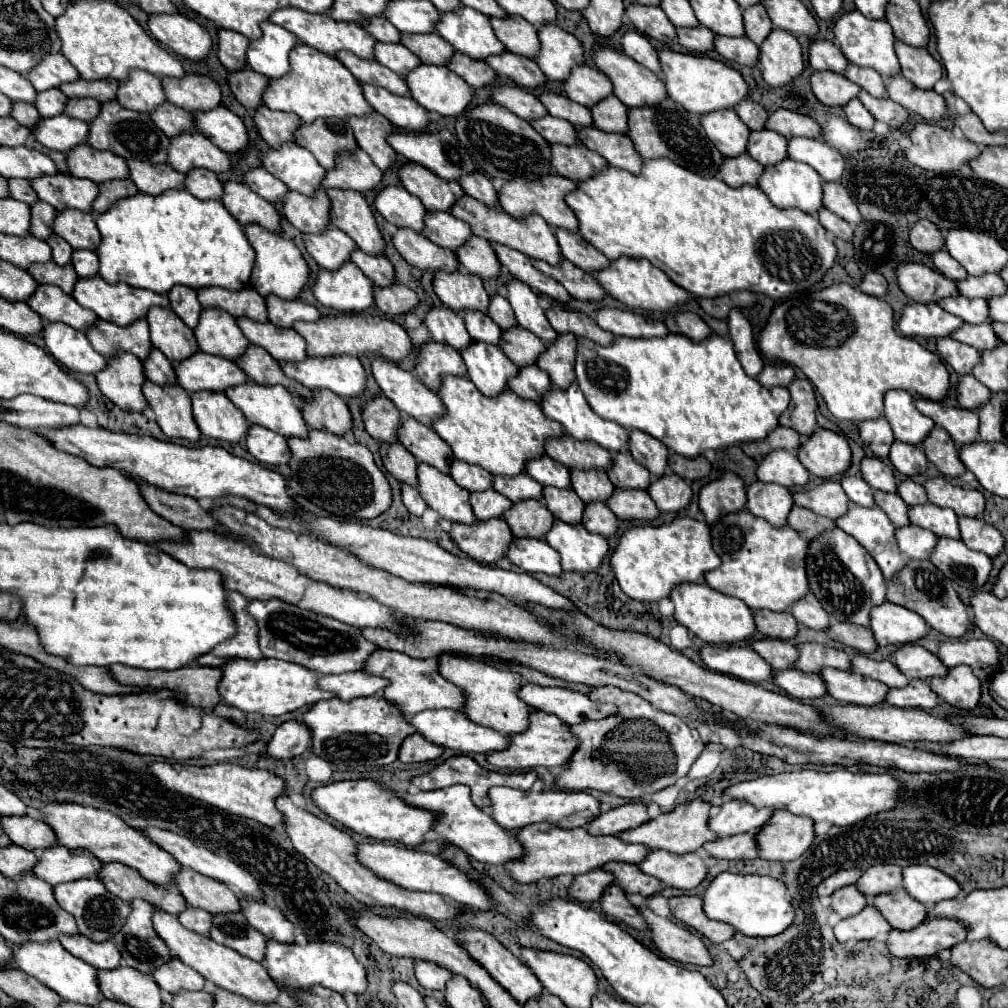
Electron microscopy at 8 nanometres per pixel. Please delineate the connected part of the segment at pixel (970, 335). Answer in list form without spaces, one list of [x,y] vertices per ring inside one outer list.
[[[964,324],[960,330],[956,330],[952,334],[952,338],[960,340],[968,346],[974,346],[976,350],[994,350],[1000,344],[1000,340],[996,338],[992,326],[988,326],[988,324],[980,324],[980,326]]]

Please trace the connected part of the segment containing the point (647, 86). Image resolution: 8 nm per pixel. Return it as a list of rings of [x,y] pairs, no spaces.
[[[598,48],[594,54],[596,68],[614,84],[614,96],[618,96],[628,108],[636,106],[658,106],[668,98],[664,82],[648,68],[632,62],[622,52],[612,48]]]

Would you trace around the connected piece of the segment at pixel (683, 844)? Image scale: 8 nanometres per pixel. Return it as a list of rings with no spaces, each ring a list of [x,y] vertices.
[[[694,800],[688,804],[680,804],[676,806],[672,812],[660,814],[644,824],[640,824],[638,828],[632,830],[624,830],[624,834],[618,834],[618,838],[622,842],[636,842],[636,844],[644,844],[650,846],[650,850],[662,848],[674,854],[684,854],[684,852],[694,852],[698,850],[704,842],[716,840],[716,834],[708,830],[706,822],[708,822],[708,812],[710,812],[710,804],[702,802],[702,800]]]

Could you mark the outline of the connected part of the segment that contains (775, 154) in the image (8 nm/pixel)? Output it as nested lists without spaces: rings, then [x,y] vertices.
[[[772,130],[752,132],[748,154],[762,166],[776,166],[788,158],[788,140]]]

